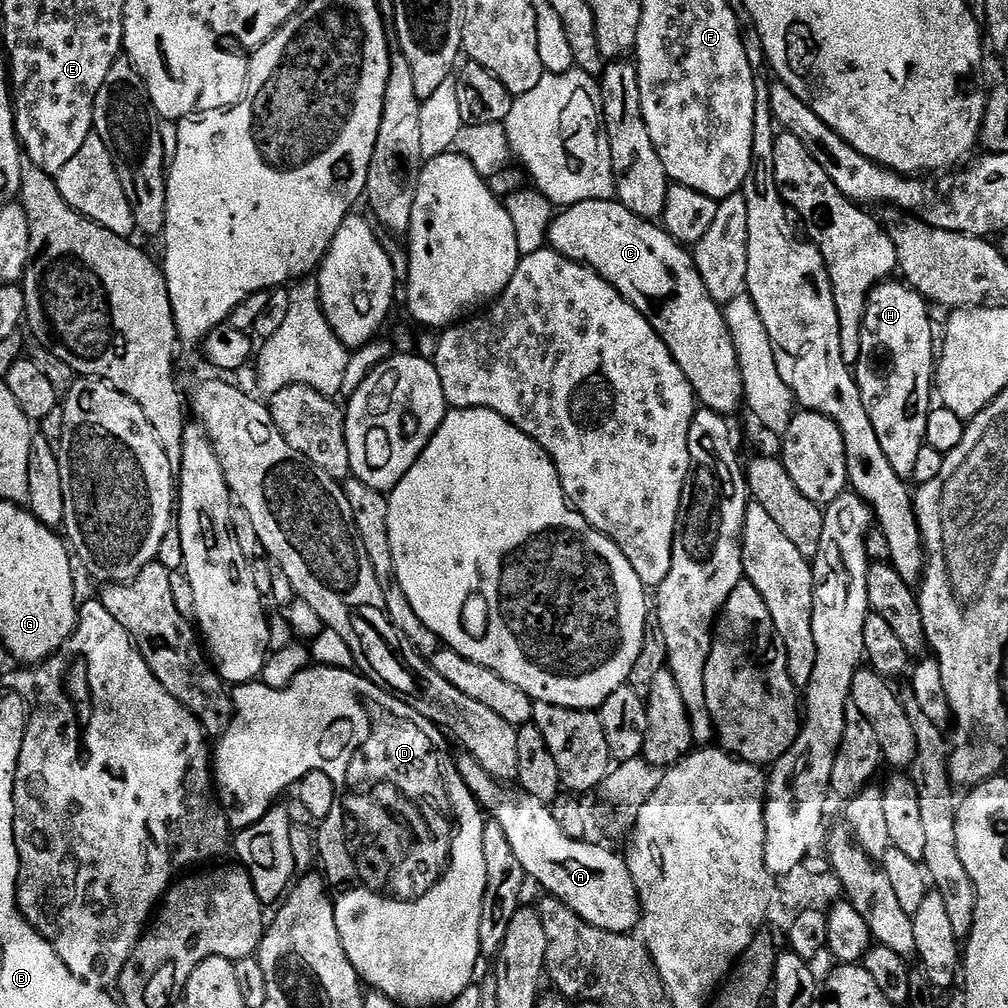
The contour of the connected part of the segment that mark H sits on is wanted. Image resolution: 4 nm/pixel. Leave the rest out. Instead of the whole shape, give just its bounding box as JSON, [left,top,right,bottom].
[854,282,934,482]

